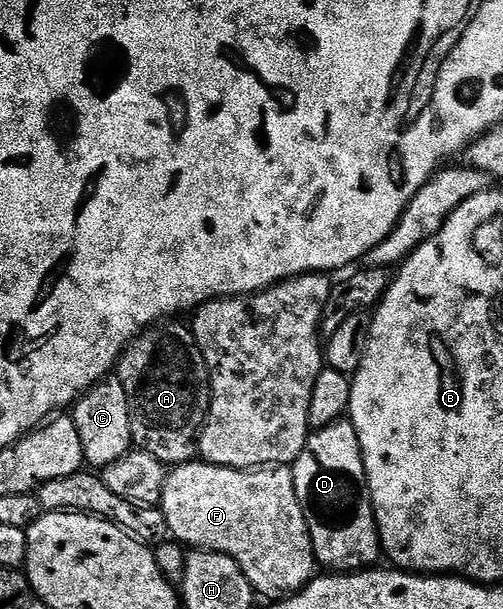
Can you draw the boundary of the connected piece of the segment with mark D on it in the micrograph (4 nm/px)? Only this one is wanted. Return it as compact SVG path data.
M342 419L312 430L291 468L318 566L339 573L356 573L376 566L383 557L381 537L377 533L359 435L353 422Z

